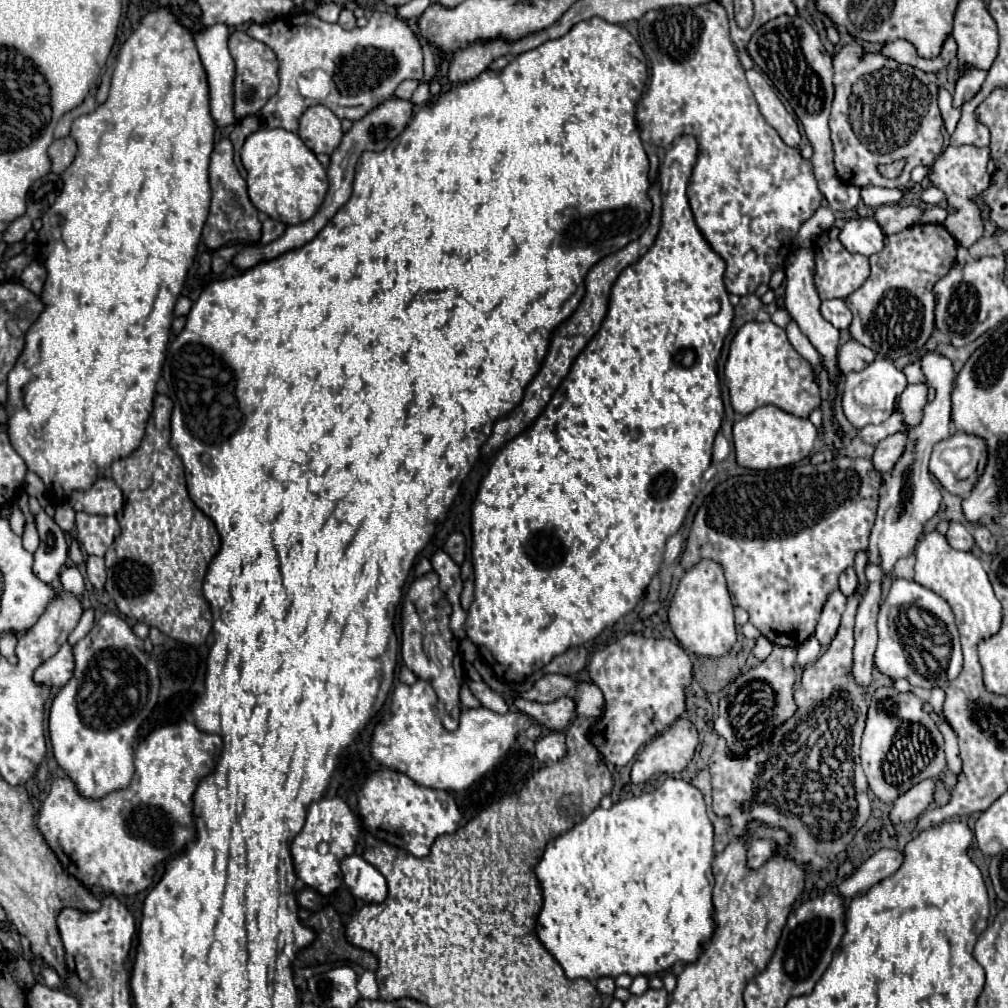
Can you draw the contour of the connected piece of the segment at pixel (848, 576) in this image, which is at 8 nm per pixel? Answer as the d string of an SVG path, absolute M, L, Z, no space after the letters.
M848 567L848 569L840 575L840 591L848 597L848 595L852 595L852 593L856 591L856 587L858 587L856 571L854 571L854 567Z

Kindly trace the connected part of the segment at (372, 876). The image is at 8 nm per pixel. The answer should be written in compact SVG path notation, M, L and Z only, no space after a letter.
M348 855L346 859L342 859L340 867L344 883L350 887L354 897L365 903L382 903L386 899L386 879L360 855Z

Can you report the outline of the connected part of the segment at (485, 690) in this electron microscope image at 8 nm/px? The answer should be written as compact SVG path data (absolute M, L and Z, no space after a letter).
M472 681L470 683L470 691L472 695L490 711L496 711L496 713L508 713L508 705L506 701L502 699L502 695L494 693L484 681Z

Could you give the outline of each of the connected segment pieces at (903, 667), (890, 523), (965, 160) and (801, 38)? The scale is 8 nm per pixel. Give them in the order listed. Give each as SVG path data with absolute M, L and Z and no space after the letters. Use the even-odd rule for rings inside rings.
M894 579L878 613L878 649L874 663L890 679L902 677L910 685L922 689L944 687L946 681L954 681L962 671L962 649L952 607L940 595L916 581ZM910 607L920 611L922 621L900 621L898 615L904 615Z
M928 353L926 357L922 357L920 365L928 383L936 389L936 399L924 407L920 425L908 431L904 453L900 455L892 471L884 475L878 517L876 517L876 525L872 527L870 547L868 547L868 561L882 567L884 577L890 577L890 579L894 573L894 563L914 553L914 547L924 531L926 521L938 511L942 501L942 495L930 477L928 461L930 461L932 447L950 435L950 411L952 411L950 393L952 393L954 369L952 369L952 363L938 353Z
M950 145L936 159L928 175L932 187L938 187L940 191L944 191L948 205L954 209L954 213L948 213L944 227L962 247L972 247L984 233L980 203L982 203L982 193L992 185L990 173L986 171L988 161L990 161L990 147L974 147L974 145L952 147Z
M782 15L772 19L752 35L748 43L748 53L752 61L772 79L776 89L786 97L786 101L792 105L794 113L802 121L806 137L814 149L812 165L818 179L818 189L830 203L830 209L834 211L854 209L856 203L860 201L860 189L842 183L832 163L834 151L830 143L828 115L834 99L834 85L832 85L834 69L832 69L832 57L818 39L818 33L802 17Z

